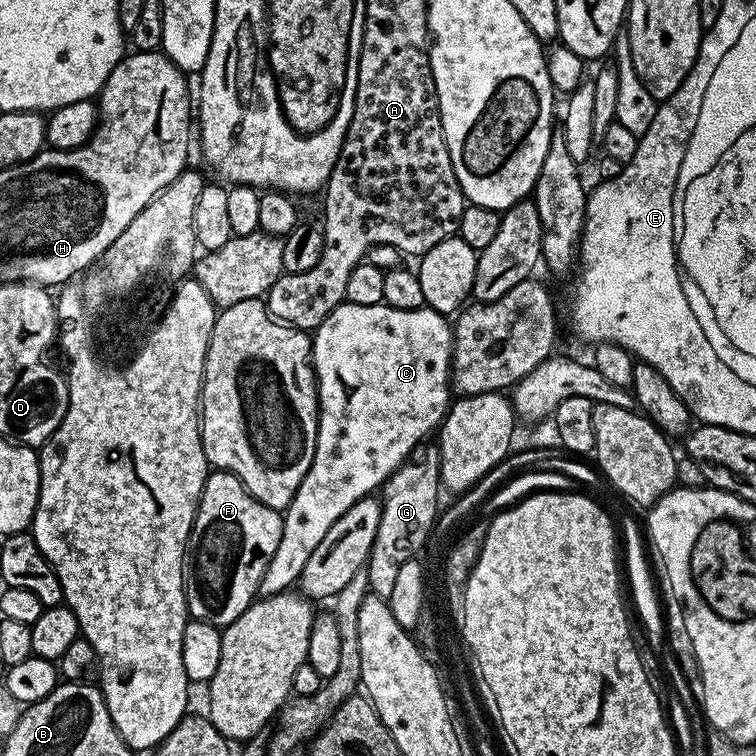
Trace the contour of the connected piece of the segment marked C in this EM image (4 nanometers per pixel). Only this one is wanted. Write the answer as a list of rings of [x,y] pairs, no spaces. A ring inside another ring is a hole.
[[[345,302],[337,306],[314,329],[310,339],[312,342],[312,369],[316,372],[316,402],[318,405],[316,449],[306,478],[302,478],[290,506],[283,509],[282,538],[278,542],[278,550],[274,550],[274,558],[270,558],[270,566],[266,566],[266,574],[262,574],[259,590],[261,597],[277,596],[280,592],[289,591],[299,581],[302,570],[306,566],[306,558],[310,558],[310,554],[314,554],[314,549],[318,547],[318,542],[322,542],[326,530],[330,530],[330,526],[334,526],[334,522],[338,522],[338,518],[342,518],[342,514],[346,514],[346,510],[350,506],[357,504],[364,496],[373,495],[388,479],[388,475],[409,459],[417,446],[425,443],[431,437],[428,436],[431,432],[433,435],[439,429],[440,425],[444,423],[444,416],[450,407],[448,396],[450,397],[452,378],[452,324],[445,313],[437,312],[435,308],[425,306],[418,310],[398,310],[386,303],[374,306],[358,306]]]

